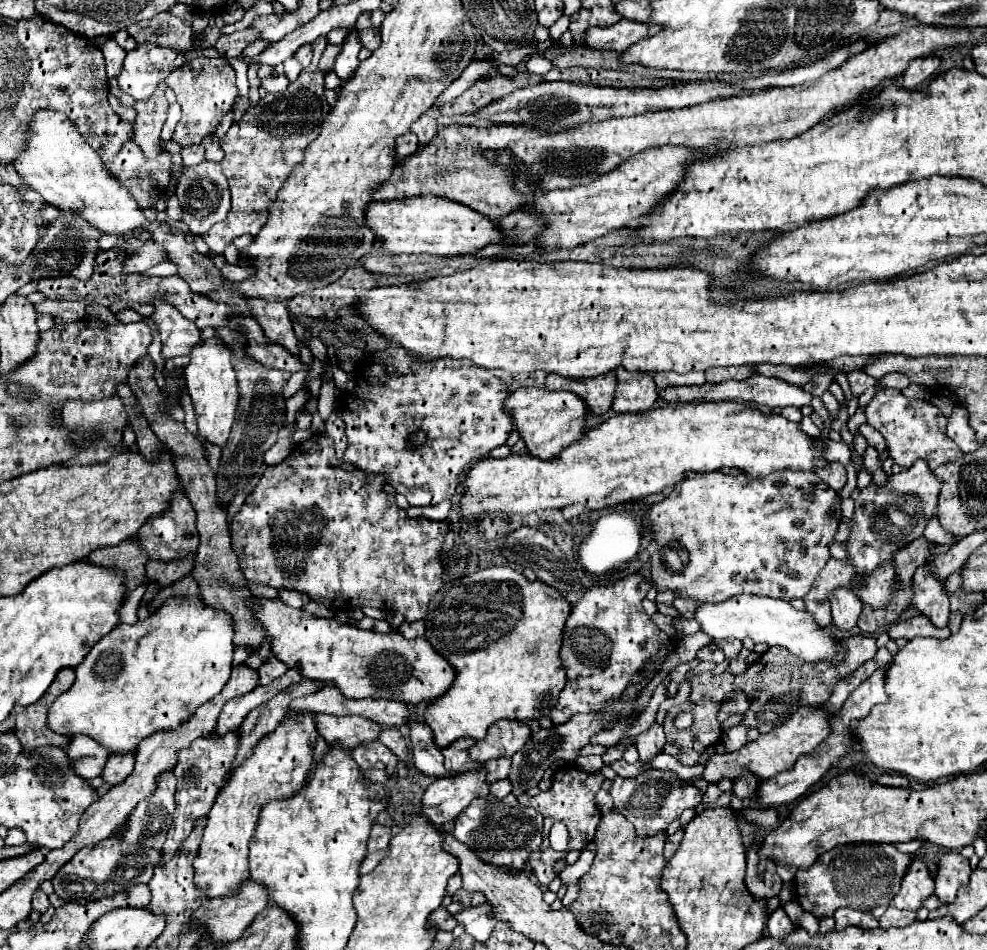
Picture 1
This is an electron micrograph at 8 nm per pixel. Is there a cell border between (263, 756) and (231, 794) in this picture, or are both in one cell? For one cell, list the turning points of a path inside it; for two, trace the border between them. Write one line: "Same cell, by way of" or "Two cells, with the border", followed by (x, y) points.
Same cell, by way of (241, 779)

